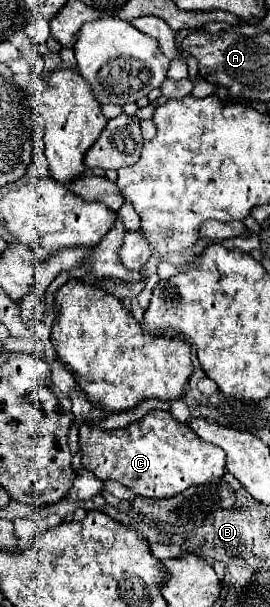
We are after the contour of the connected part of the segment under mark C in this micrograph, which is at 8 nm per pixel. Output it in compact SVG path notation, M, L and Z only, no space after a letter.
M152 410L142 420L130 424L124 430L102 430L98 426L80 426L80 454L84 470L92 472L98 480L116 480L130 488L136 496L144 498L172 498L182 494L190 486L206 484L212 480L220 480L224 476L224 458L226 454L212 444L202 442L188 424L182 424L164 410Z

